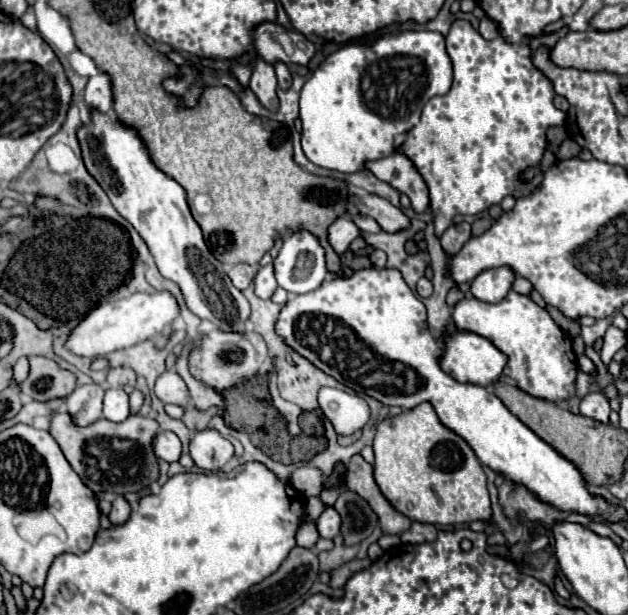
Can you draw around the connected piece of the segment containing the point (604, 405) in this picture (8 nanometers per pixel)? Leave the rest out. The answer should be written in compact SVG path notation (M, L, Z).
M593 393L593 395L587 395L581 403L581 413L585 417L591 417L603 425L609 425L609 413L611 413L611 407L609 407L609 401L599 395L599 393Z

